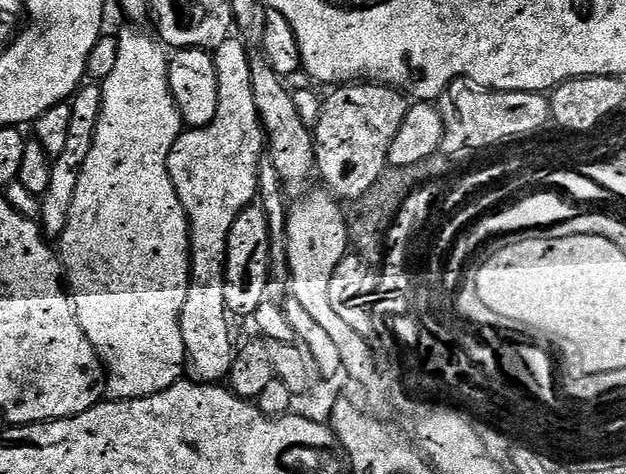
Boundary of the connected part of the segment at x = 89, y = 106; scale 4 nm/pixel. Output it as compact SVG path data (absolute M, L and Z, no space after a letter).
M84 84L77 89L70 99L70 137L62 147L62 152L52 159L50 172L50 188L40 198L40 214L38 225L45 238L58 240L66 232L66 224L70 220L70 208L74 204L74 188L78 188L78 176L82 172L82 164L86 164L86 156L90 156L90 144L94 140L94 132L98 128L98 116L102 112L102 92L96 84Z

